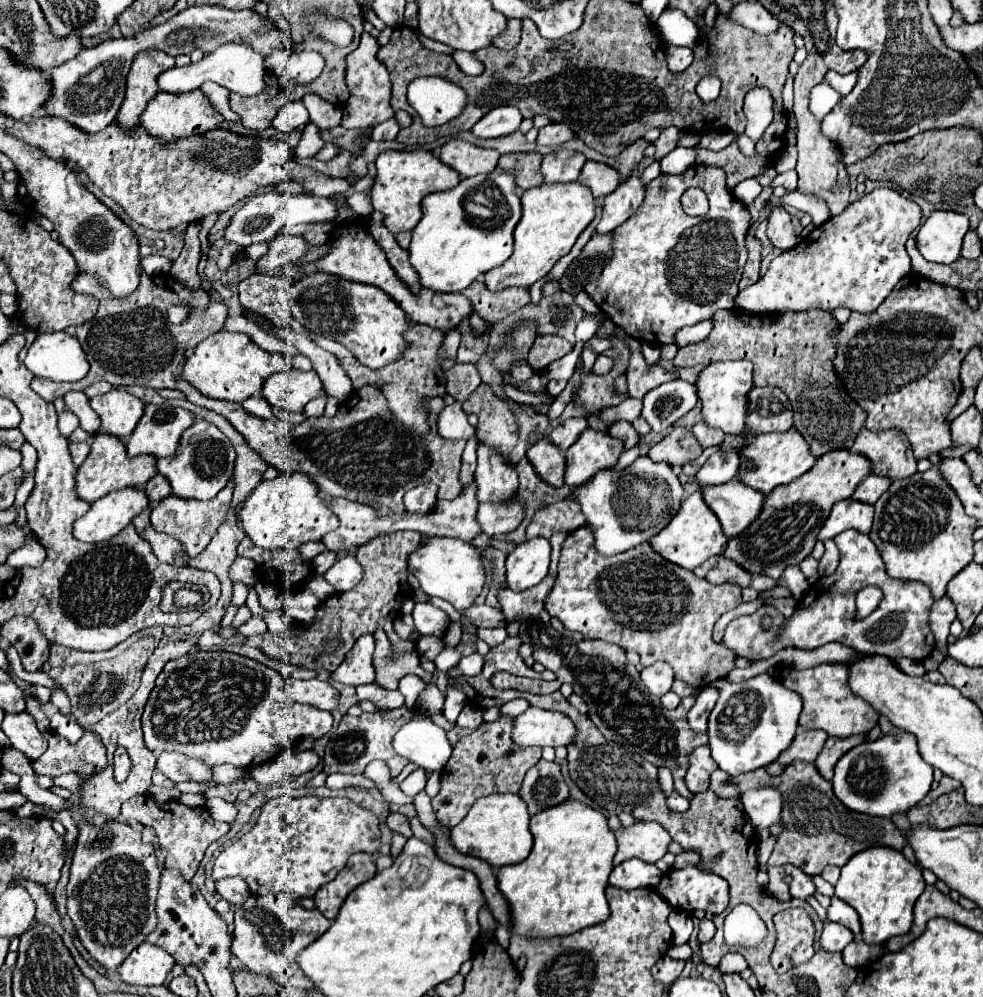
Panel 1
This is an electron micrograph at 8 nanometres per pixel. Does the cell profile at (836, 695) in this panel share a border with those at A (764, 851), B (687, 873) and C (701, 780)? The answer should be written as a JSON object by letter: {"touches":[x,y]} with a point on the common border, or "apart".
{"A":"apart","B":"apart","C":"apart"}

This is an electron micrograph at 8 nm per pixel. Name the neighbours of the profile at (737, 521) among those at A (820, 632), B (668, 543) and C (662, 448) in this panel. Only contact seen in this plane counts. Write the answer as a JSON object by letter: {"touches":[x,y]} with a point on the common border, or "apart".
{"A":"apart","B":{"touches":[714,514]},"C":"apart"}

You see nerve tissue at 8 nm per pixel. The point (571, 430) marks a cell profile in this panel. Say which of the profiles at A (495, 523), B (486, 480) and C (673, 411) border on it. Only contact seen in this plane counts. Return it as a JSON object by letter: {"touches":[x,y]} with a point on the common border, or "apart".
{"A":"apart","B":"apart","C":"apart"}

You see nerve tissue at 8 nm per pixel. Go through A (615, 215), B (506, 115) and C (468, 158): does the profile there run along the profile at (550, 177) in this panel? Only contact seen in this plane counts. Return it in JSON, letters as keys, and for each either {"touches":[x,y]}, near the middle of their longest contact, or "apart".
{"A":"apart","B":"apart","C":"apart"}

